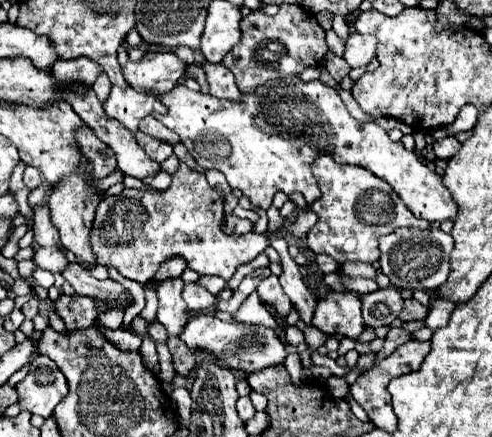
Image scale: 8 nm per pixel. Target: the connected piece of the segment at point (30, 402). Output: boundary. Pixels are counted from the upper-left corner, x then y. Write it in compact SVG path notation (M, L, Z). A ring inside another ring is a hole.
M35 355L29 369L27 377L17 383L19 405L29 413L49 417L55 405L67 395L67 379L59 373L59 367L43 355Z

